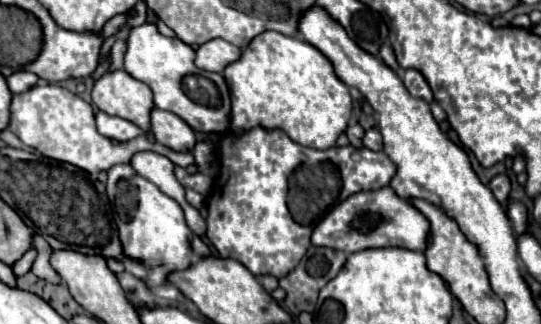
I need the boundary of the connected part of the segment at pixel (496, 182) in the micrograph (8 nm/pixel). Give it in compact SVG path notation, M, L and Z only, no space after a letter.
M496 175L496 177L488 183L488 187L492 189L494 197L496 197L500 203L504 203L504 201L508 199L508 193L510 193L510 179L508 179L506 175Z

